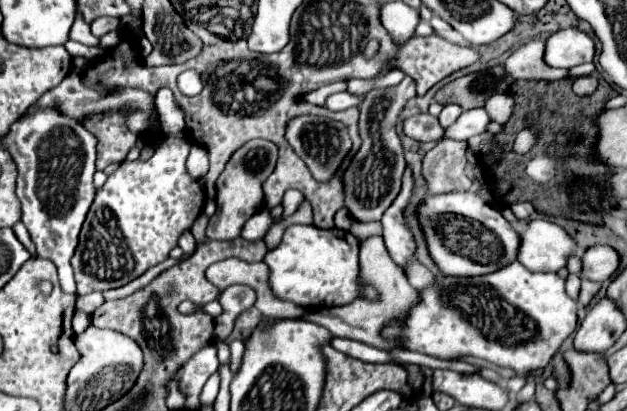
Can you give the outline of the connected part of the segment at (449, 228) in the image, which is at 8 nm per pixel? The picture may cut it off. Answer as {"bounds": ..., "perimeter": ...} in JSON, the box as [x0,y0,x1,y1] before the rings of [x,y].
{"bounds":[418,191,520,277],"perimeter":[[[472,191],[432,195],[422,203],[418,215],[428,239],[430,255],[444,275],[478,277],[484,273],[494,273],[496,269],[516,261],[520,235],[496,207]]]}

